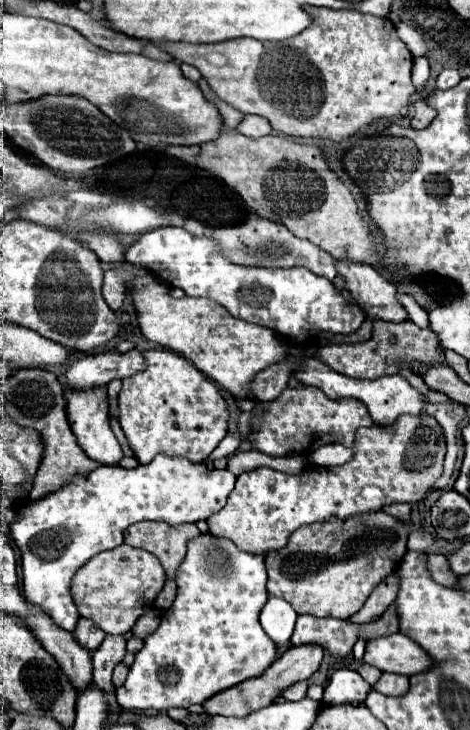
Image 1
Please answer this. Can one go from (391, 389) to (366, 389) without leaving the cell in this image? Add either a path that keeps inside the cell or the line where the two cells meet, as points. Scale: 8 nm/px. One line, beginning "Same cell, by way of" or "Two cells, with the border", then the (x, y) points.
Same cell, by way of (388, 390)

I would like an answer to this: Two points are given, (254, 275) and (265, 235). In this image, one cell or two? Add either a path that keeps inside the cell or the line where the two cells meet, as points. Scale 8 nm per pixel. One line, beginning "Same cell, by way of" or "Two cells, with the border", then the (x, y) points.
Two cells, with the border (206, 233), (209, 237), (220, 243), (221, 251), (232, 262), (239, 265), (266, 268), (304, 267), (318, 276), (327, 278), (334, 286)

